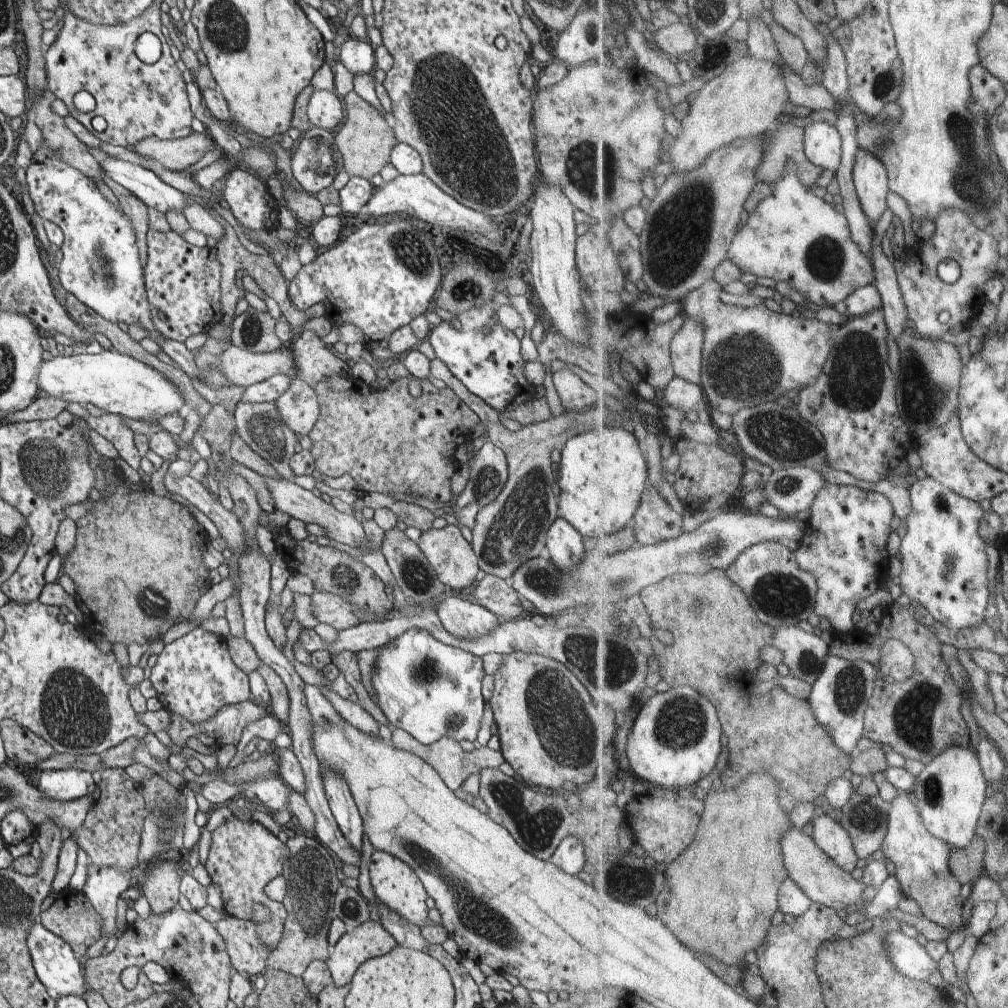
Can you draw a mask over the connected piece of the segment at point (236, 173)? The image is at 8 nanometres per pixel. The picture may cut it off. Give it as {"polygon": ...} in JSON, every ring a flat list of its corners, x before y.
{"polygon":[[248,169,229,171,223,198,244,229,272,231,280,227,278,207,265,182]]}

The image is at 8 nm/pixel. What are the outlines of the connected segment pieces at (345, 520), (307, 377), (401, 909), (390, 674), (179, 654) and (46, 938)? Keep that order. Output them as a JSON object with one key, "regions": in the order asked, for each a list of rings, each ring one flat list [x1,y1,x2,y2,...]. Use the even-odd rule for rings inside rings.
{"regions":[[[264,477,264,480,266,480,266,488,270,490,270,494,272,494,272,498,274,498,278,510,289,514,292,518,302,520,306,525,314,523,322,526,322,528,326,530,328,538,360,550,362,555,381,551,381,548,376,548,376,546,366,538,363,524,356,520,354,514,339,511,327,498,315,496,312,491,303,489,292,480,270,477]],[[327,316,312,318,298,328,299,333,291,343,298,377,313,388,332,374,339,374,344,378,352,375,351,367,337,357,332,347,322,340,333,326]],[[374,849,370,858,369,875,375,896,378,896,382,904,386,904,386,908,394,910,414,926,424,926,429,911,426,905,427,892,416,872,406,862,388,852]],[[408,628,402,636,386,646,378,648,378,656,371,672,371,685,377,698,376,704,384,712,387,720,396,728,404,730,425,745,434,744,440,738,448,737,458,742,477,740,487,702,482,697,484,669,482,658,436,640,424,628]],[[200,626,164,647,149,679,163,708,194,724,210,720,222,706,249,701,251,696,248,675,230,656,227,639]],[[39,921,30,926,26,942,34,970,48,990,52,988,53,992,56,992,61,997,72,994,84,997,84,992,86,992,87,988,82,961,75,956,72,947,63,938,56,936,50,930,46,930]]]}

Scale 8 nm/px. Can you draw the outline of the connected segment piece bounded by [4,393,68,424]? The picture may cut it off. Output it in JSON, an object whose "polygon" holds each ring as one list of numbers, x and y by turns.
{"polygon":[[39,394,24,410,8,413,4,418,4,423,16,424,16,422,30,422,44,419,55,419,60,412,66,410,68,402,48,396,48,394]]}

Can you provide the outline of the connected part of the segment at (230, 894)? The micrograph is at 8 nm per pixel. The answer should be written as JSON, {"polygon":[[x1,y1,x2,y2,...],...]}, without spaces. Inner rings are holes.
{"polygon":[[254,820,224,822,211,832,211,837,205,868,211,882,222,890,224,910,237,919,252,920,253,905,264,903,261,900,267,884,287,872,288,846]]}

